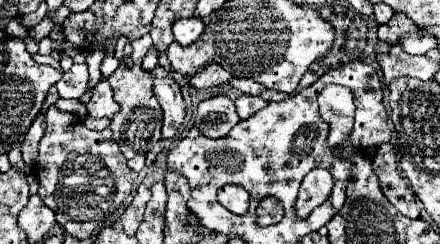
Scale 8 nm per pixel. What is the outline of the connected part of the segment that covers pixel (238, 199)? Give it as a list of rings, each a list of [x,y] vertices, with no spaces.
[[[227,185],[217,192],[218,201],[233,213],[245,213],[249,207],[249,193],[243,187]]]

